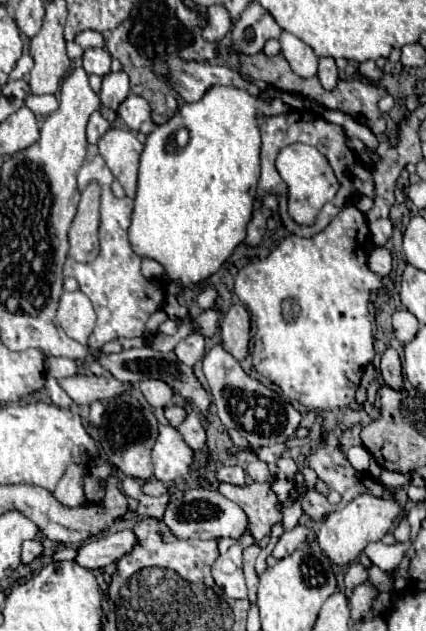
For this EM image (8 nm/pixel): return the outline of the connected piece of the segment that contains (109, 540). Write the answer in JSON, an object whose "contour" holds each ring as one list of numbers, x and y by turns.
{"contour":[[123,529,111,535,103,535,101,539,87,541,79,547,79,555,75,561,85,569,102,569,131,553,135,543,137,535,133,533,133,529]]}

